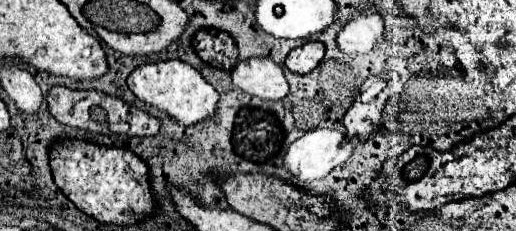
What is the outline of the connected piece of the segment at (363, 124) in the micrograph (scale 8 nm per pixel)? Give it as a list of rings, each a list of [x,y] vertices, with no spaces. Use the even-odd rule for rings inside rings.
[[[377,76],[373,86],[365,88],[363,92],[359,92],[355,96],[351,108],[347,110],[347,114],[343,118],[343,124],[349,132],[349,136],[357,136],[357,138],[365,140],[377,132],[385,102],[389,98],[389,94],[385,94],[387,84],[389,84],[389,80],[385,80],[383,76]]]

